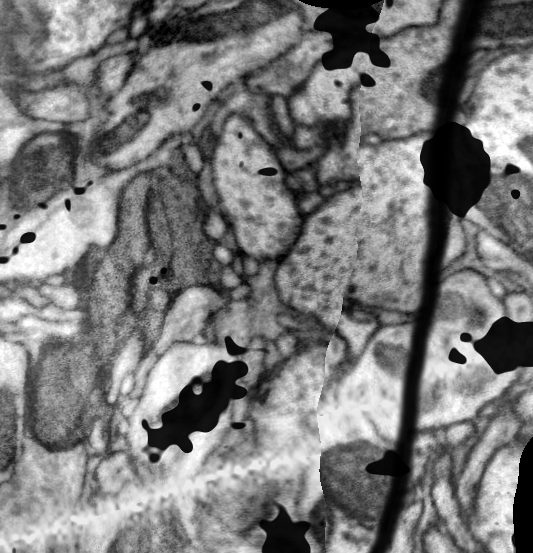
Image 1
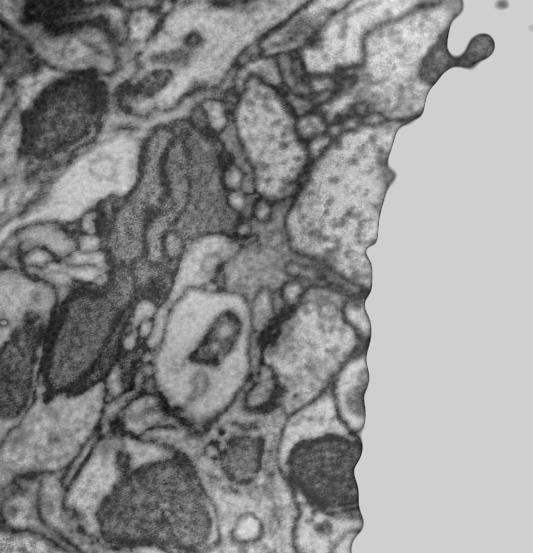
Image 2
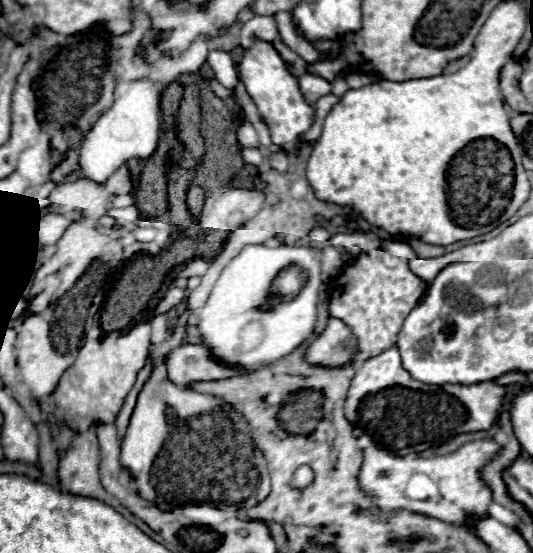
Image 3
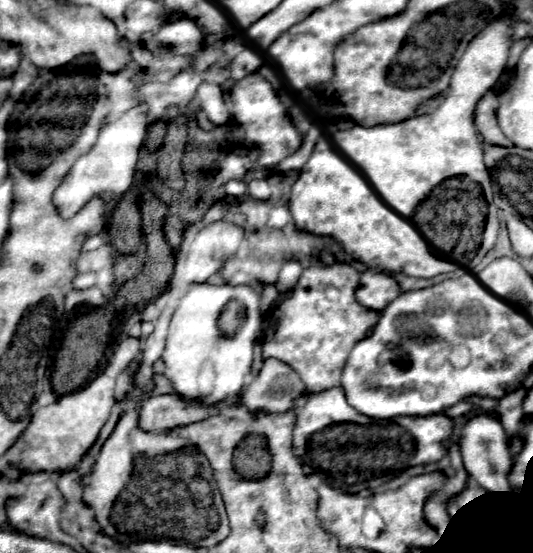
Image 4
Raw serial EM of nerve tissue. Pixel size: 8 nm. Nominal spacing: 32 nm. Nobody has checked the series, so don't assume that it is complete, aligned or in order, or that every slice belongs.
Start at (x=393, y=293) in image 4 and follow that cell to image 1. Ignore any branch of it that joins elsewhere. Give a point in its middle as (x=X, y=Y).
(x=356, y=326)

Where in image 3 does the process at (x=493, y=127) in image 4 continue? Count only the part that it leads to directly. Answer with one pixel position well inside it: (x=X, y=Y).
(x=509, y=80)

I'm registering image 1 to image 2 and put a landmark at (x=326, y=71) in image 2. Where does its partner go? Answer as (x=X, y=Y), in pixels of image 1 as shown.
(x=313, y=125)

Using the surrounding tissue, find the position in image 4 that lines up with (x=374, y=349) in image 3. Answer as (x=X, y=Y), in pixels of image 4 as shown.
(x=316, y=384)

